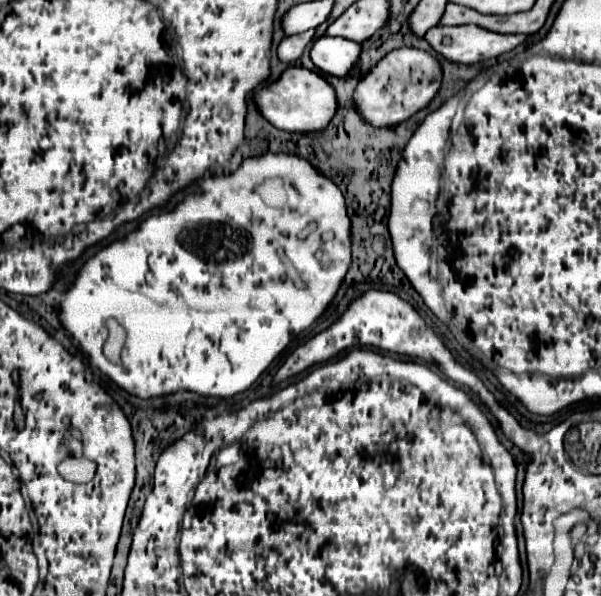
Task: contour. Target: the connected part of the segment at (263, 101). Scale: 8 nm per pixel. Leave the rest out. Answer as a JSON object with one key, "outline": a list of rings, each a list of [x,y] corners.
{"outline":[[[287,67],[277,81],[257,89],[253,93],[253,101],[257,109],[261,111],[261,115],[271,125],[283,131],[293,131],[293,133],[325,129],[325,125],[329,123],[337,107],[333,87],[325,81],[323,75],[309,71],[305,67]]]}

